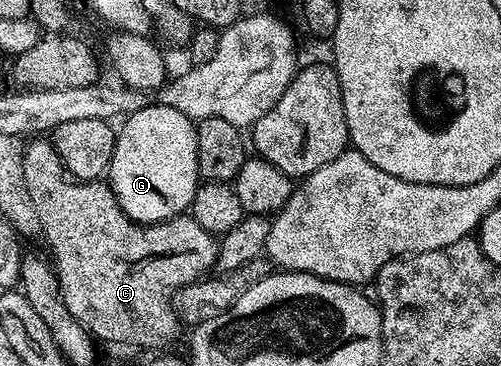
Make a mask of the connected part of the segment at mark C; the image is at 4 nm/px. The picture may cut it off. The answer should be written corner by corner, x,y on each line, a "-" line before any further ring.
51,141
29,142
32,143
24,146
26,188
38,212
40,234
52,248
50,258
70,316
81,322
93,339
101,343
125,342
128,346
152,350
155,346
164,346
174,341
176,333
182,330
174,305
176,294
183,286
203,279
215,267
217,235
206,232
206,228
202,228
202,224
195,222
191,216
167,218
164,222
151,224
130,220
122,212
107,181
77,180
65,170

